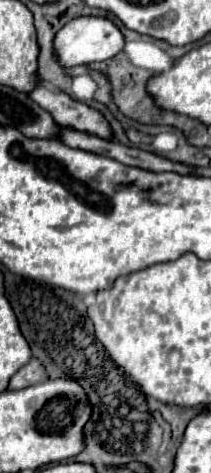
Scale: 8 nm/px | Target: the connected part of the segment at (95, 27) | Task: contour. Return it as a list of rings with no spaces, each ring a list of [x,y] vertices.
[[[76,17],[58,31],[54,47],[58,47],[58,61],[64,67],[90,65],[116,57],[124,49],[124,35],[108,17]]]

